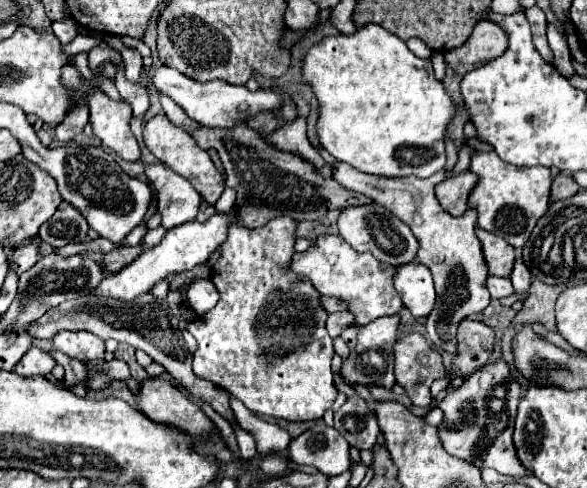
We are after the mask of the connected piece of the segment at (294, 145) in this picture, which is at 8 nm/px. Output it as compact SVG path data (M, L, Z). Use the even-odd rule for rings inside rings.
M297 118L291 124L285 124L281 130L277 130L271 136L267 136L267 140L273 146L277 146L279 150L303 156L305 160L309 160L317 168L321 168L325 164L325 160L319 156L319 152L311 146L311 142L305 136L305 120L303 118Z

